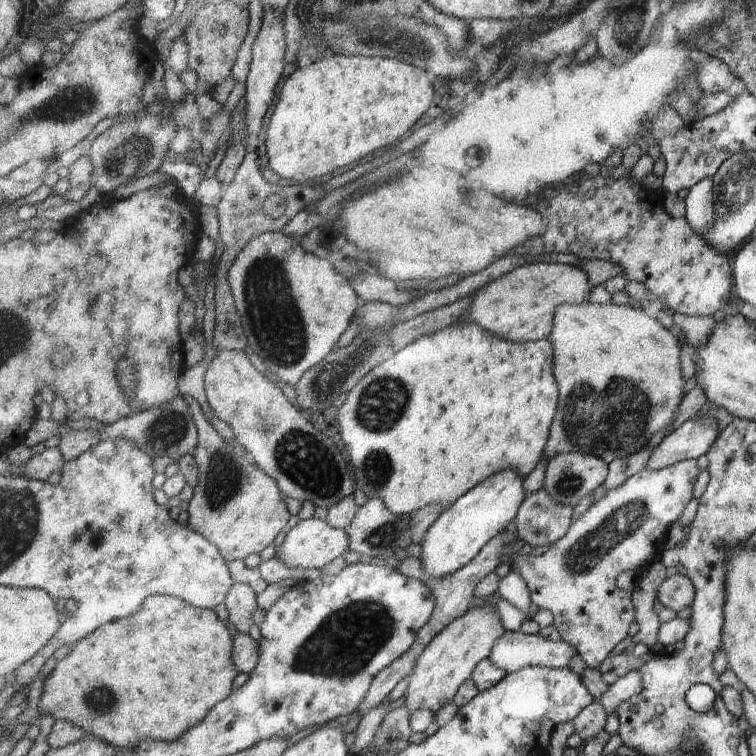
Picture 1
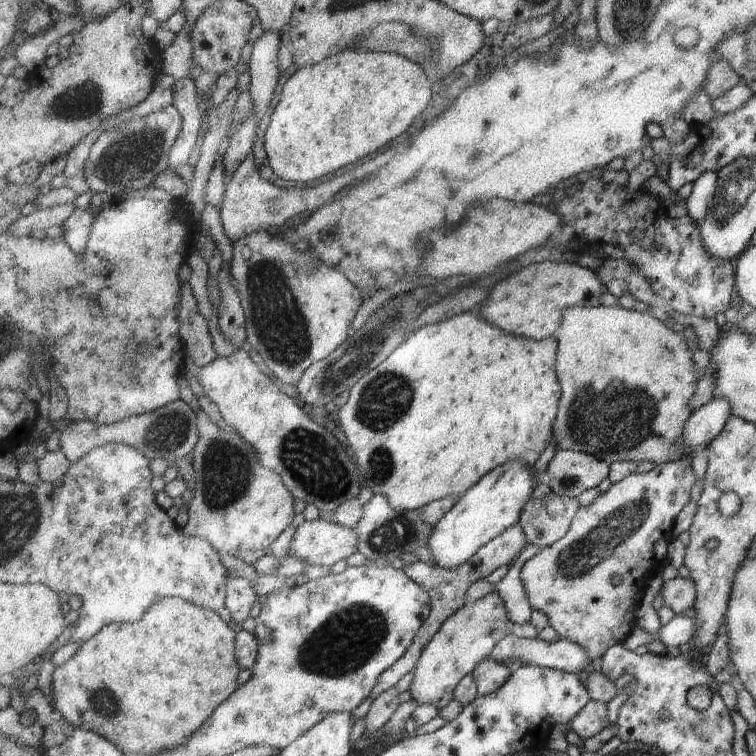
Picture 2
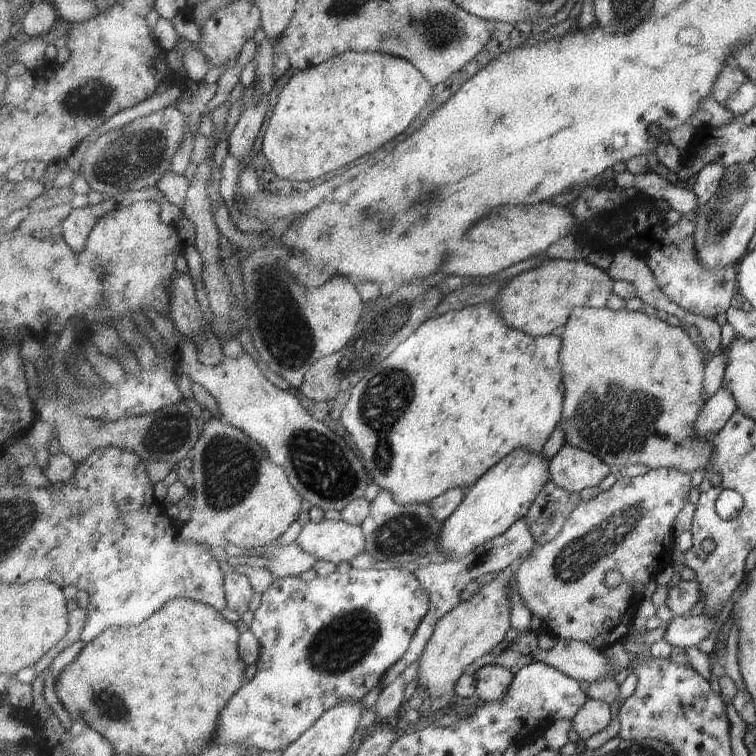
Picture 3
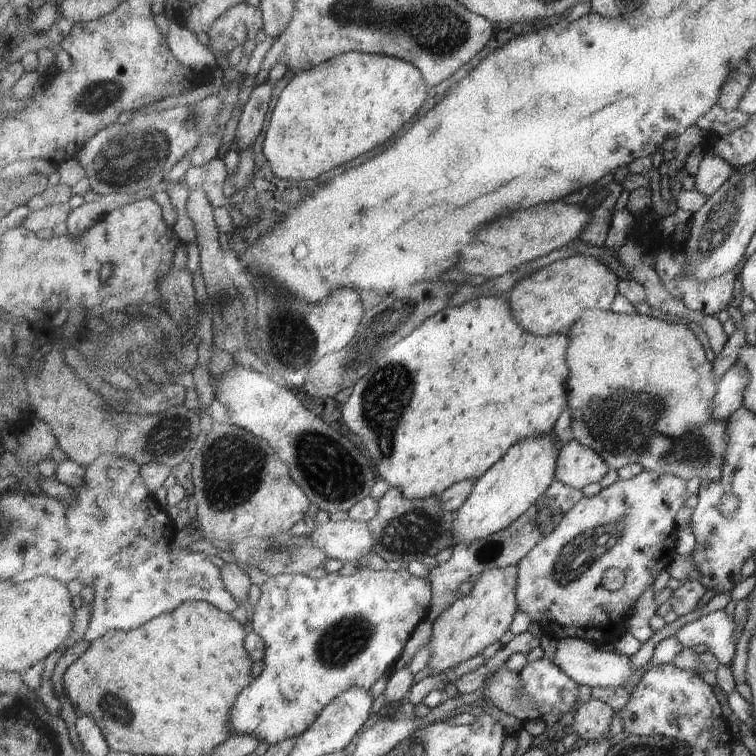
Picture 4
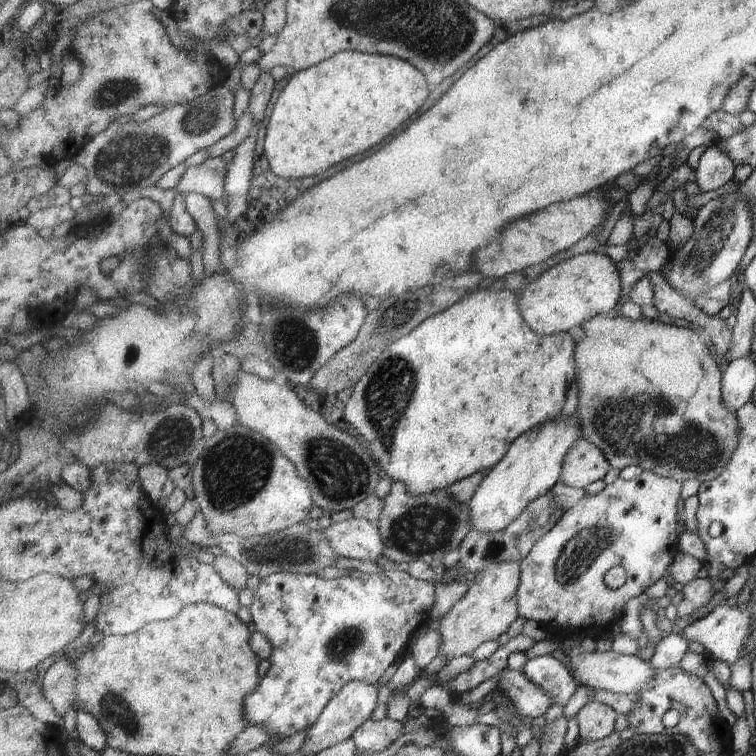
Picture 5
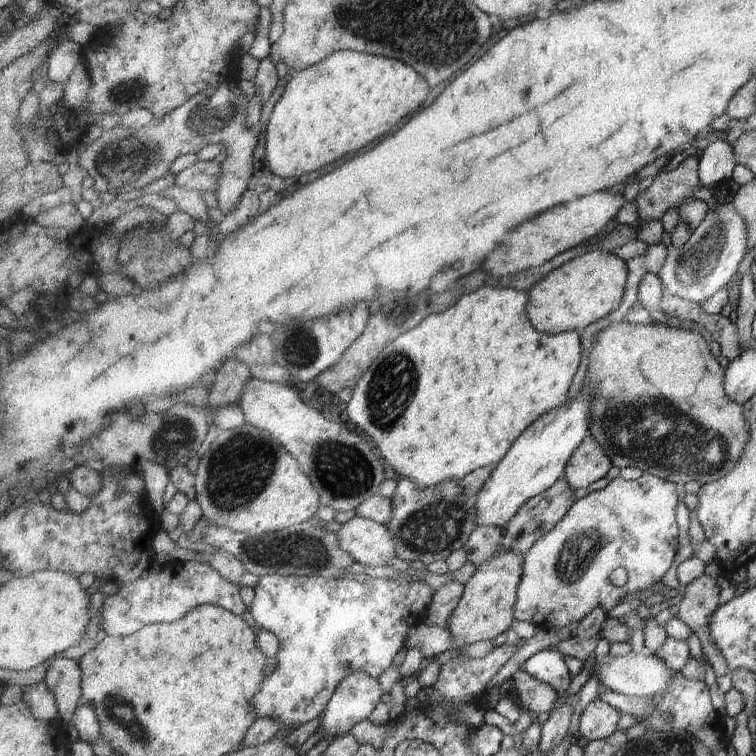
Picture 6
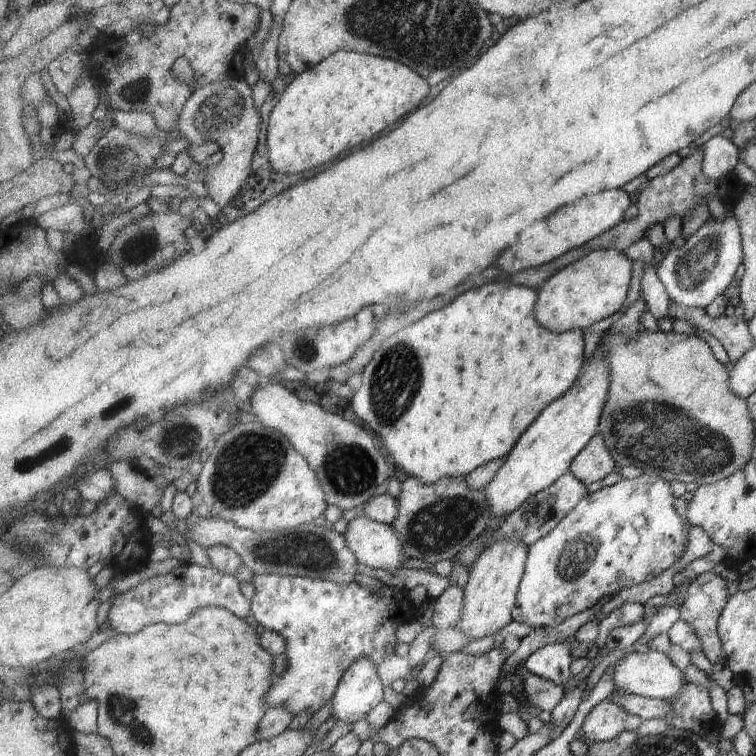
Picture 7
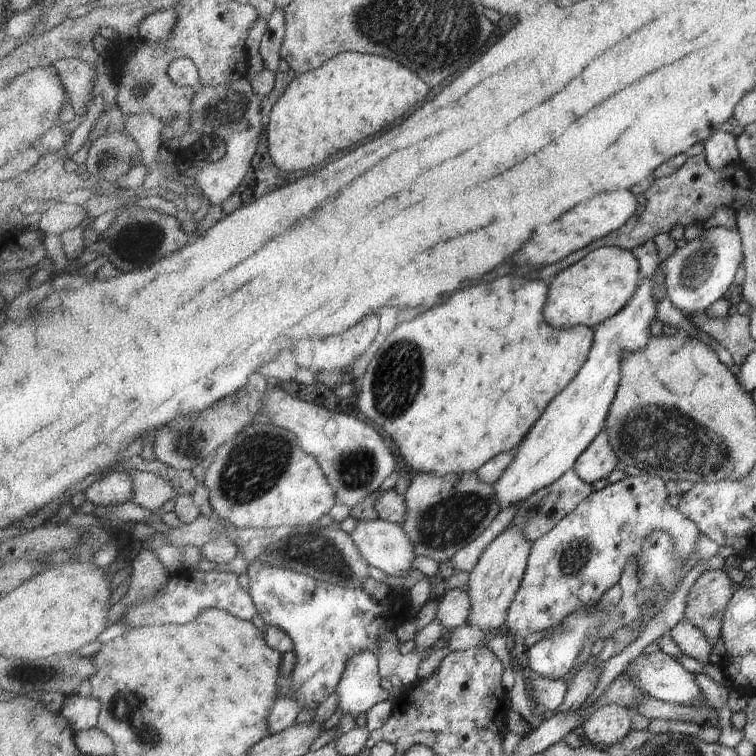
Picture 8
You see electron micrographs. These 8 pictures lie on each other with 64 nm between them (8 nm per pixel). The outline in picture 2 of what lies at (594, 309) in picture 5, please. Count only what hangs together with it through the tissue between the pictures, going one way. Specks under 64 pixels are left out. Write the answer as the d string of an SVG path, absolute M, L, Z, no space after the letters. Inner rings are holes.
M545 261L527 265L497 282L488 290L489 296L478 311L483 320L501 326L509 334L527 338L555 338L567 308L599 306L606 289L607 285L594 270L567 261Z

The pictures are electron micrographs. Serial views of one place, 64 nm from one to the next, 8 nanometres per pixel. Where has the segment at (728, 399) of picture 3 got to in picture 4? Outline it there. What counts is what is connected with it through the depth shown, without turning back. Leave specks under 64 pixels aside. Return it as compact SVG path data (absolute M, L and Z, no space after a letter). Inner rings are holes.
M733 363L731 368L721 376L712 400L712 417L717 422L725 422L733 412L741 407L741 394L745 390L745 370Z

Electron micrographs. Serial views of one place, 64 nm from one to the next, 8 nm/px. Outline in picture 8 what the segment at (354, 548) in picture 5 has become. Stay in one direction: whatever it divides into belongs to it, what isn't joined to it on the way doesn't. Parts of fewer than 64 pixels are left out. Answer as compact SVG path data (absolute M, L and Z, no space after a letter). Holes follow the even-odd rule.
M381 519L359 520L355 530L351 533L355 546L361 550L363 558L372 567L382 570L382 573L391 576L407 576L413 570L413 562L417 558L415 546L402 524L393 524Z

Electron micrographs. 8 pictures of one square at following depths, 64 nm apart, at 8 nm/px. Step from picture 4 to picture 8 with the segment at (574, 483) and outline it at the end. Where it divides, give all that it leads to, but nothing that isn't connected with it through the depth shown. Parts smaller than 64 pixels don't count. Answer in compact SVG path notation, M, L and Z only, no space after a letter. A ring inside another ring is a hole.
M604 430L593 440L591 447L577 459L576 466L573 468L579 478L582 478L587 484L609 478L620 457L617 456L616 449L613 448L609 433Z

